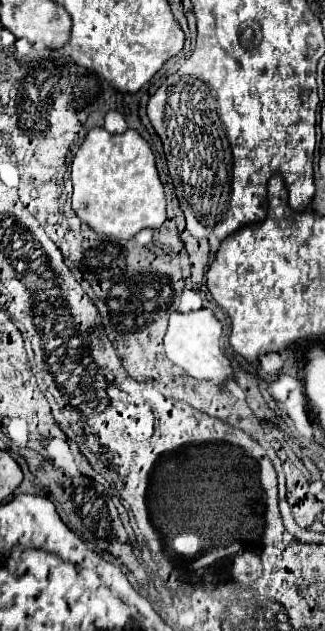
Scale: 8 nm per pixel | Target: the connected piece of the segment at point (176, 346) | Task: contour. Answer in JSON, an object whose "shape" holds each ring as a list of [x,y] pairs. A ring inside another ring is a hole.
{"shape":[[[198,310],[198,312],[190,312],[190,314],[170,312],[170,324],[168,324],[168,332],[164,338],[166,356],[174,364],[184,368],[192,378],[214,380],[216,386],[224,388],[226,382],[230,378],[234,378],[234,370],[230,366],[230,360],[224,356],[224,352],[218,344],[220,332],[222,332],[222,326],[216,320],[214,312],[210,312],[210,310]]]}

